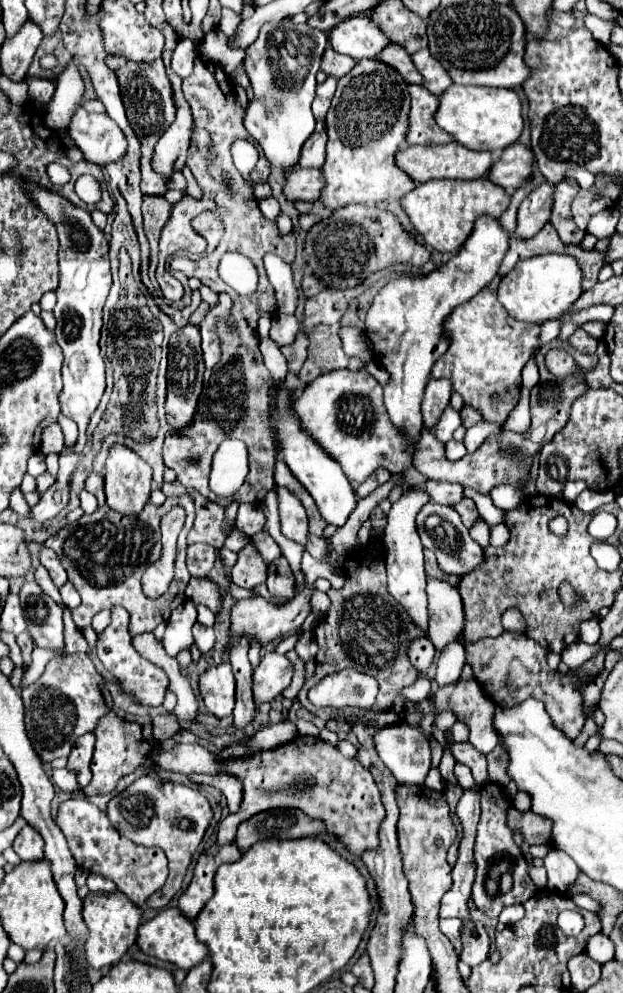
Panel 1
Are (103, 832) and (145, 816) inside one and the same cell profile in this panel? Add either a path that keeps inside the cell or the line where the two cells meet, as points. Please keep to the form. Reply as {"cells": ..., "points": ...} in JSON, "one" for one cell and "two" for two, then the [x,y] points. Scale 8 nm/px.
{"cells":"two","points":[[106,813],[112,826],[122,836],[142,846],[161,848],[169,860],[169,874],[166,883],[155,894],[152,894],[147,901]]}

